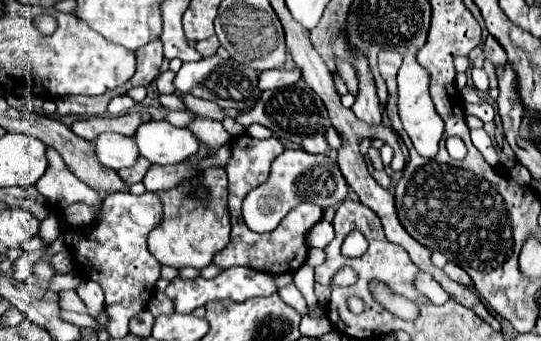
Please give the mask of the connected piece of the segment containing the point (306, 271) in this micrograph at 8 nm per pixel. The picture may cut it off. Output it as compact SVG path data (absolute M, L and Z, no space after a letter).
M304 263L295 273L293 274L293 280L295 286L301 291L302 295L304 296L308 307L310 308L311 312L309 316L320 319L324 316L325 311L321 308L316 307L317 298L314 293L314 268L307 263Z

